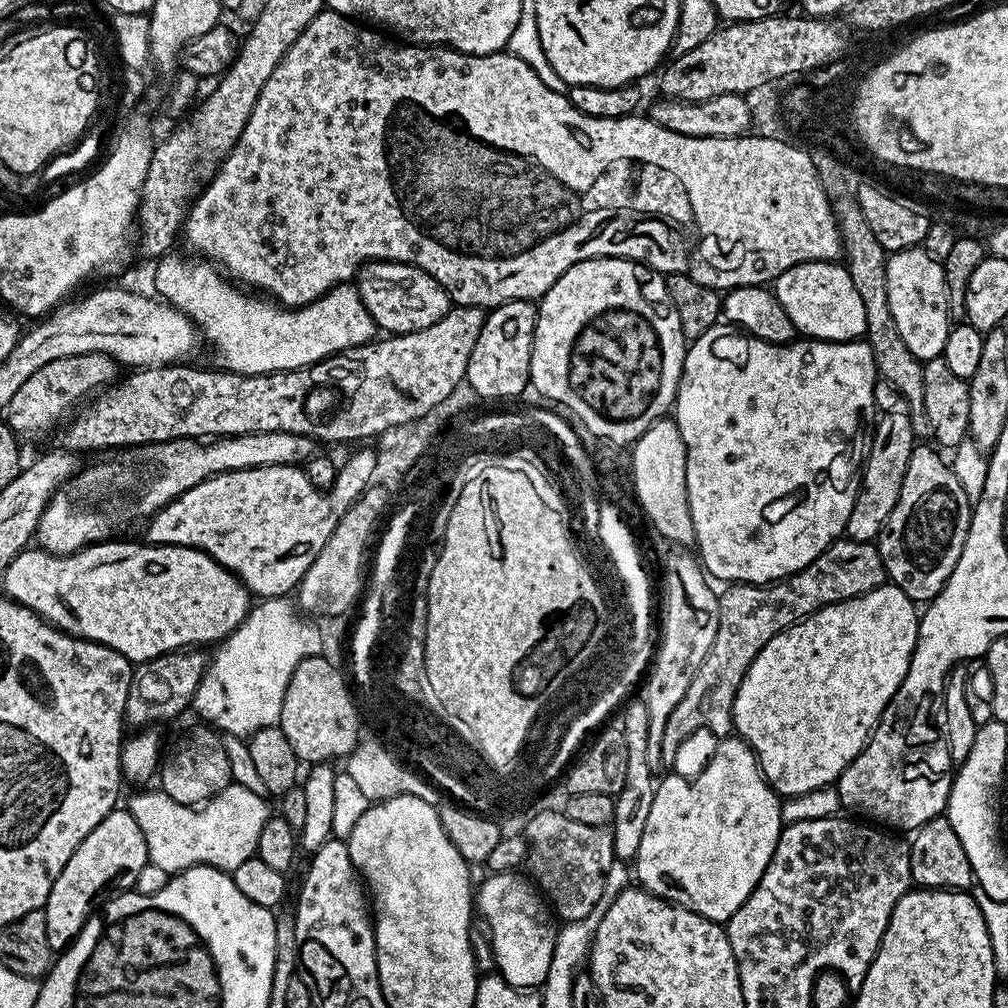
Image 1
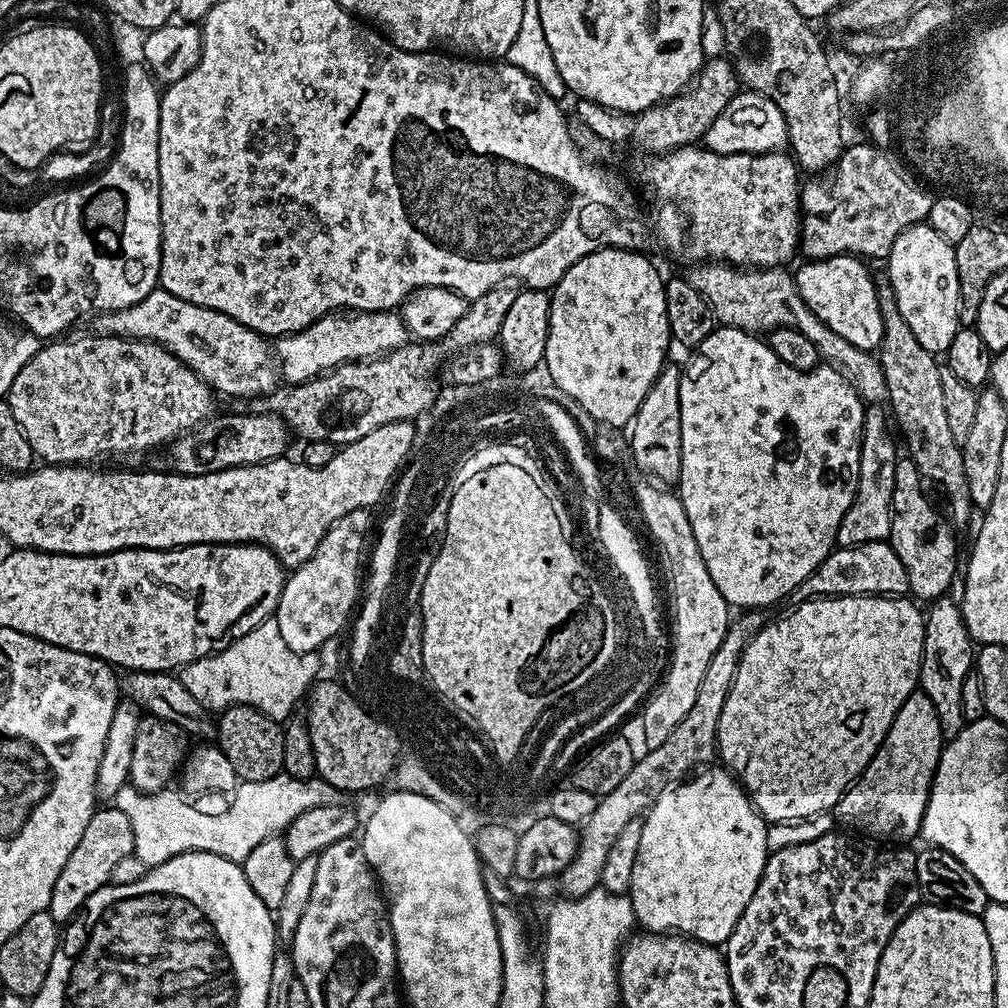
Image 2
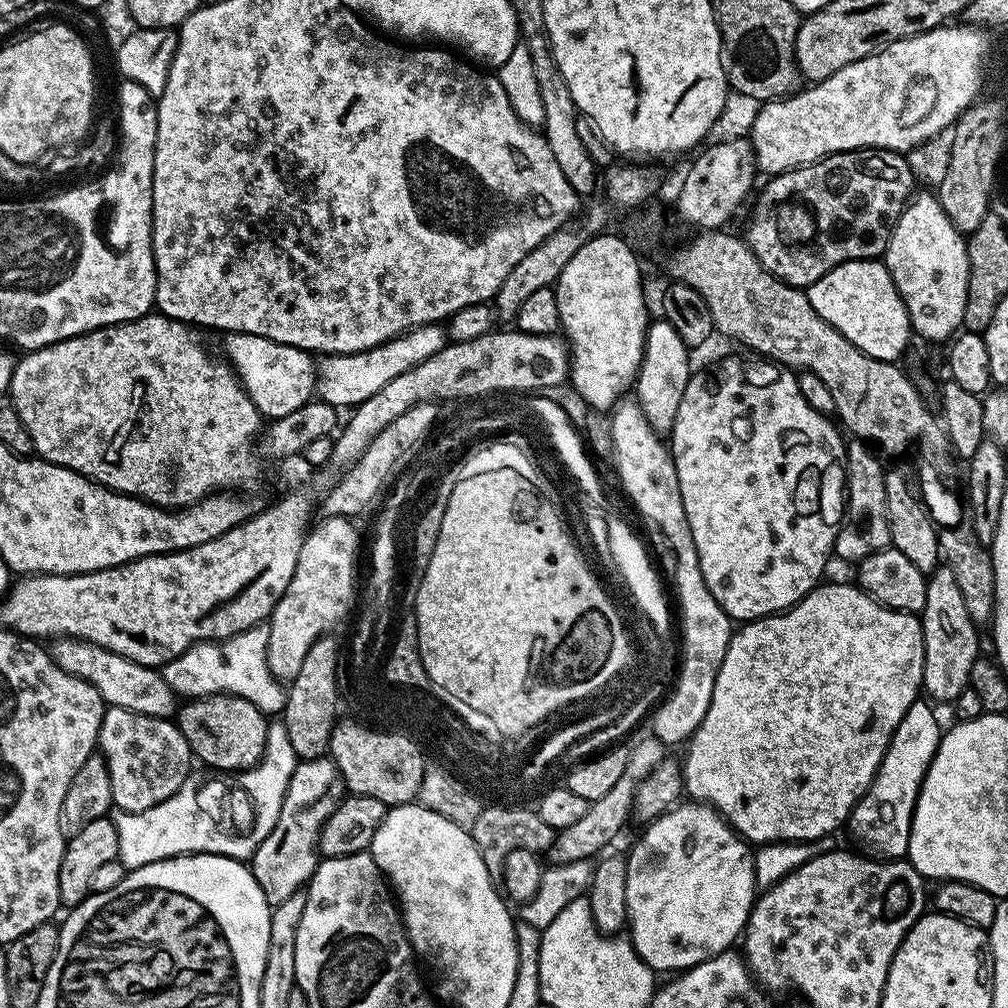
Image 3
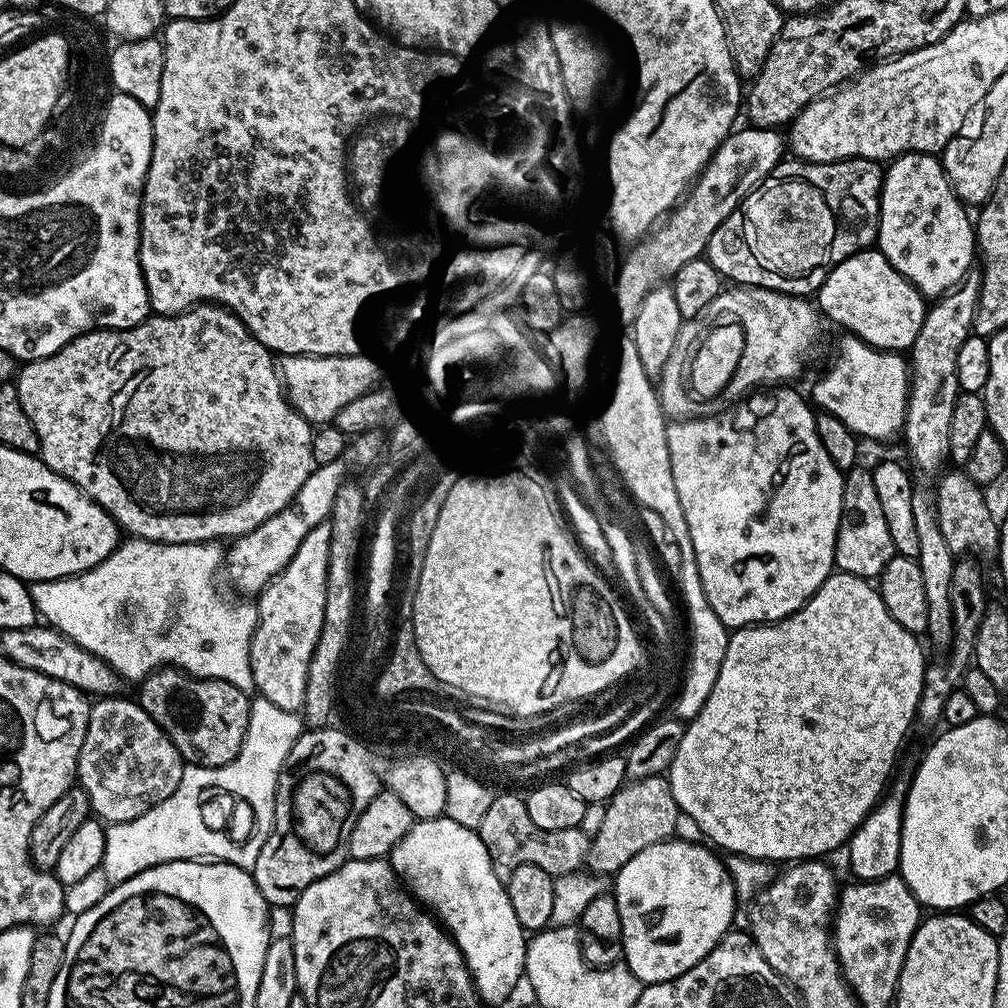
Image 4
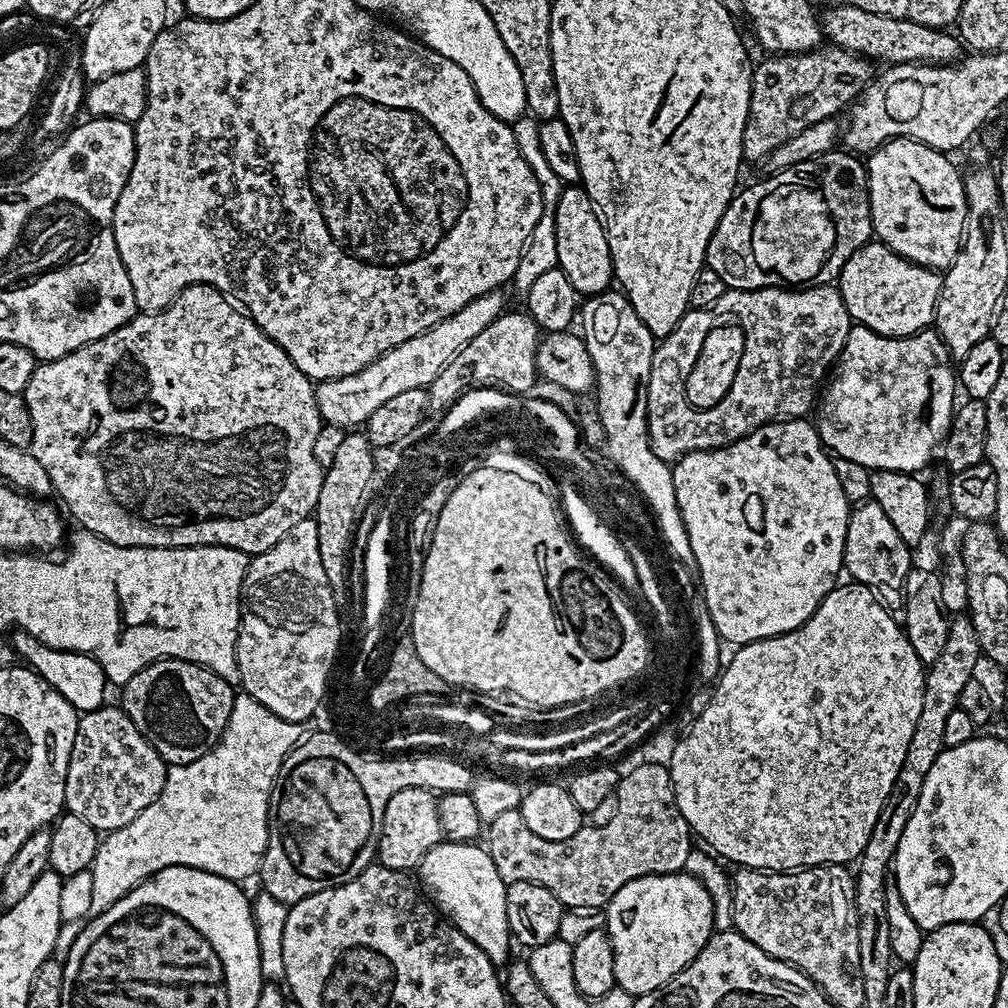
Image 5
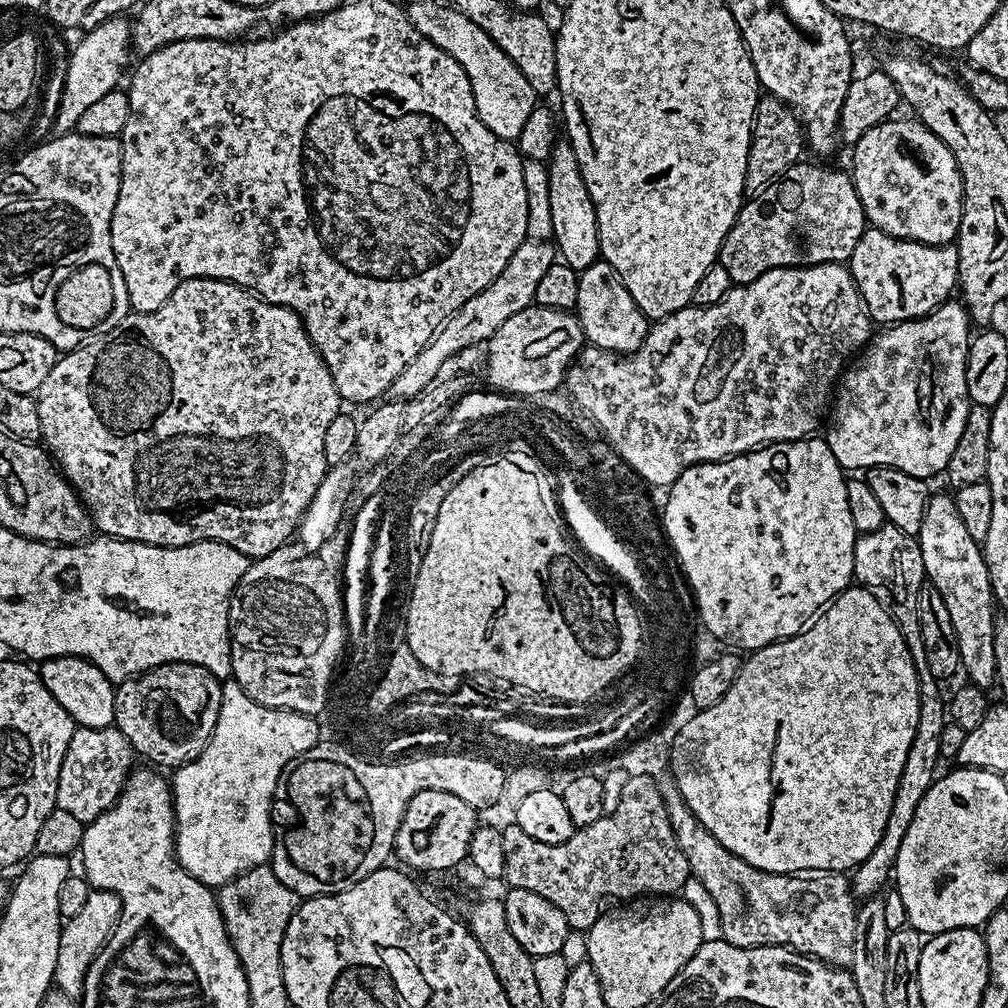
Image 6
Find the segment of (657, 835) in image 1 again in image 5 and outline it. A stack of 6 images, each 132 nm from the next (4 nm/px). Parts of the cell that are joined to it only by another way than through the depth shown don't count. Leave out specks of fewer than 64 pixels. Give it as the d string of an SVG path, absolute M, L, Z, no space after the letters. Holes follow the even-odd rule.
M679 872L628 880L606 905L606 931L614 950L616 983L633 998L668 984L691 964L714 935L712 899L701 880Z

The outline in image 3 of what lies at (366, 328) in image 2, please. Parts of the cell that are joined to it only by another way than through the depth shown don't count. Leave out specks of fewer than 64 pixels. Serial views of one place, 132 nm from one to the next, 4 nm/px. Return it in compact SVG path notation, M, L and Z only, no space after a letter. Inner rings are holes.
M439 323L422 324L365 352L351 352L345 356L325 355L321 359L324 361L316 364L315 395L337 410L351 409L366 398L378 394L378 390L382 390L390 378L398 378L398 374L406 374L406 370L426 362L426 358L442 350L445 343L446 332Z

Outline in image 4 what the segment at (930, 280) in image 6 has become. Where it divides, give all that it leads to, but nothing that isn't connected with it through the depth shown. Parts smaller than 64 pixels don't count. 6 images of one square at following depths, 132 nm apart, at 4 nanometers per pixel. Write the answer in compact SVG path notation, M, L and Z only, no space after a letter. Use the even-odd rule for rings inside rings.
M865 250L834 266L818 293L818 308L827 319L829 316L838 327L844 328L840 330L865 340L871 348L903 353L911 349L918 330L922 330L926 298L890 266L881 252Z

